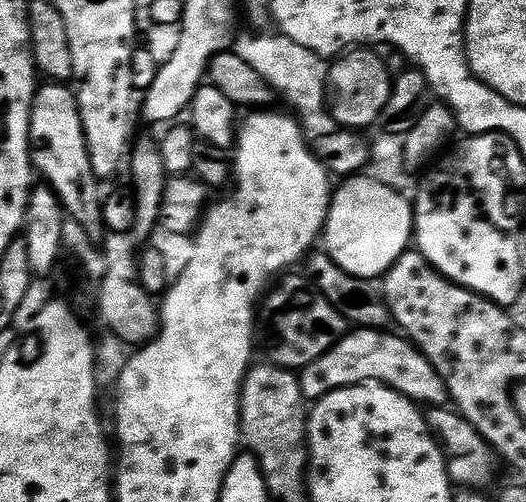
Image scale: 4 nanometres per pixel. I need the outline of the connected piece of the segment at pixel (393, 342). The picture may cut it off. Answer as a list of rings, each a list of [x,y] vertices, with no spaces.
[[[387,329],[352,330],[344,339],[340,339],[337,345],[333,345],[333,349],[329,349],[329,353],[317,357],[317,361],[313,361],[309,366],[302,368],[298,372],[298,376],[304,400],[318,401],[337,389],[352,387],[358,383],[384,383],[386,387],[391,387],[416,405],[427,403],[428,408],[444,406],[448,402],[449,396],[445,381],[441,381],[437,369],[433,369],[430,361],[420,353],[419,348],[410,339],[399,333],[390,335],[389,332],[390,330]]]

